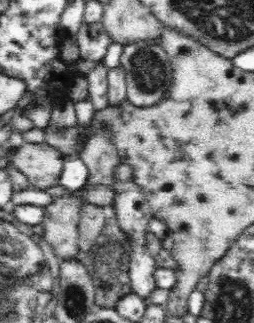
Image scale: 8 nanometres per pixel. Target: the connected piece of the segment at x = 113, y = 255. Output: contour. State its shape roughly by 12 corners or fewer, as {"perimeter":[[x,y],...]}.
{"perimeter":[[104,207],[101,236],[87,250],[95,304],[132,293],[134,247],[116,208]]}

